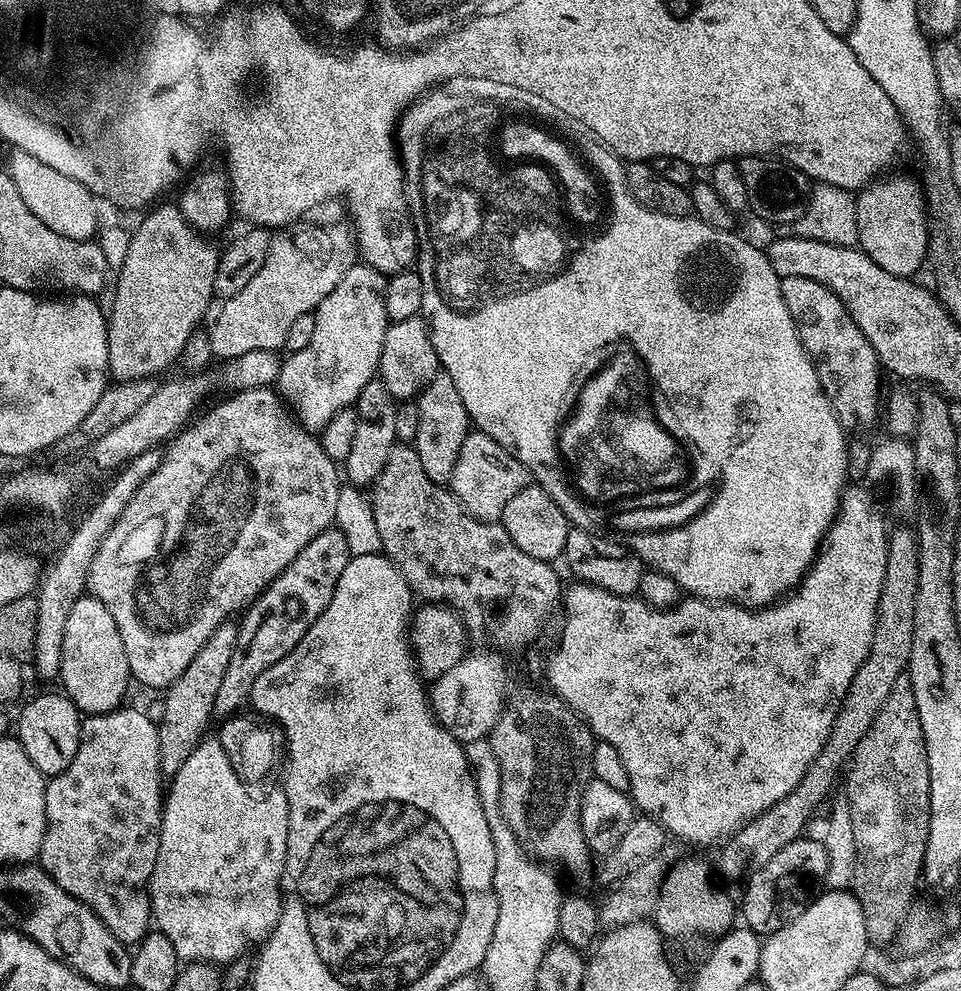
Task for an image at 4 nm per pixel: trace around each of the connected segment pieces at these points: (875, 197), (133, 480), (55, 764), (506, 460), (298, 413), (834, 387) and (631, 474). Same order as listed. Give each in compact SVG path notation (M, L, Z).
M904 176L877 178L859 189L855 197L857 206L858 247L863 250L886 274L915 277L928 259L929 219L924 194L919 183Z
M155 447L138 454L123 465L113 475L117 476L105 486L104 493L85 510L84 517L76 524L76 529L74 529L74 524L71 531L67 533L68 541L61 546L56 561L49 568L47 565L43 569L34 593L38 606L38 634L34 638L34 654L31 659L31 663L36 664L36 672L42 679L55 681L60 675L62 638L66 634L66 621L70 618L70 606L74 606L79 596L85 595L90 562L94 562L94 554L102 538L110 530L110 526L118 522L130 498L134 498L134 494L138 492L138 486L142 486L142 482L146 482L146 478L150 478L150 474L158 470L163 457L164 452L159 447Z
M46 692L36 697L21 710L20 717L14 720L15 739L26 750L30 762L34 762L34 766L38 766L46 778L62 774L62 770L74 762L74 754L78 754L80 745L82 713L76 709L70 697L56 692Z
M479 430L469 431L458 452L458 462L454 462L454 474L450 481L450 491L455 503L475 520L496 522L503 517L506 502L530 483L530 473L514 454L510 454L494 438Z
M358 262L342 274L342 282L316 307L310 346L291 353L281 363L275 387L300 425L313 434L324 429L338 410L353 407L358 394L362 394L362 386L377 375L372 369L372 344L368 344L368 336L352 336L352 288L348 288L348 276L354 276L356 284L372 284L368 280L369 269L368 264Z
M786 278L781 280L780 289L782 298L786 298L786 310L790 310L790 318L794 318L798 338L816 363L822 390L841 426L846 430L868 428L875 420L879 421L882 416L882 365L874 354L874 346L866 342L866 334L858 330L846 306L842 306L825 284L814 282L814 278Z
M631 350L620 352L609 359L600 371L586 381L571 416L560 429L560 454L570 469L577 489L589 501L613 500L632 496L639 492L658 491L659 488L675 488L681 483L688 464L684 461L685 449L675 436L667 432L656 418L656 408L648 401L650 384L646 379L644 363Z

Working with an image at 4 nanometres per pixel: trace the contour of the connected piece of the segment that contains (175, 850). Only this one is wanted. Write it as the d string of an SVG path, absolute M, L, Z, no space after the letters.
M216 738L201 740L194 754L190 754L190 758L182 762L182 770L178 770L178 774L171 777L167 785L164 797L164 817L160 820L158 858L154 862L154 870L148 883L148 898L152 902L152 919L155 927L162 934L166 934L166 938L170 938L170 942L174 944L176 956L181 962L199 962L217 966L233 964L236 960L247 957L249 955L247 952L252 947L255 949L263 945L264 941L272 935L280 918L280 909L284 906L282 881L288 849L288 806L284 802L276 805L248 802L248 798L244 798L242 794L244 790L240 784L237 784L236 776L232 775L232 766L227 758L226 750Z

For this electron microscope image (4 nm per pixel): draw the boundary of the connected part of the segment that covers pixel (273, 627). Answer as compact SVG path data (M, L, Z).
M335 526L322 530L322 534L307 544L302 554L298 554L298 558L294 558L294 562L290 562L290 566L286 566L286 570L282 570L282 574L278 574L278 578L248 605L242 616L244 621L238 624L240 633L230 666L226 666L218 698L214 698L217 717L231 717L243 704L247 705L258 674L270 670L274 662L282 662L282 658L302 642L322 610L330 606L334 586L338 586L338 578L342 578L342 570L346 570L349 559L346 537Z

